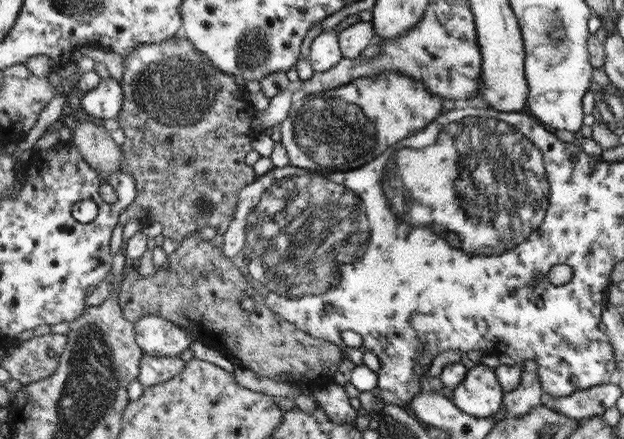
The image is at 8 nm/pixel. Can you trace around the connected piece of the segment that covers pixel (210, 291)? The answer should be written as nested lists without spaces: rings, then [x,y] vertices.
[[[195,231],[185,236],[181,243],[179,243],[177,249],[168,255],[167,261],[168,262],[164,266],[160,267],[160,269],[157,267],[157,271],[153,276],[143,277],[139,275],[138,271],[133,271],[125,277],[125,280],[121,284],[121,291],[119,291],[118,297],[119,306],[122,307],[123,314],[129,320],[132,320],[133,322],[139,321],[144,315],[147,314],[164,317],[165,319],[172,321],[190,332],[193,335],[193,341],[200,340],[207,346],[218,348],[229,359],[236,361],[238,364],[243,365],[248,369],[252,369],[257,374],[257,377],[269,377],[269,379],[274,380],[278,379],[279,382],[284,381],[286,377],[294,377],[294,379],[306,380],[308,383],[313,384],[313,386],[317,385],[317,387],[333,381],[334,373],[339,369],[339,366],[345,357],[342,349],[330,341],[313,337],[309,335],[308,332],[301,331],[296,324],[286,320],[284,316],[277,315],[277,312],[273,311],[272,308],[269,308],[263,302],[258,304],[256,306],[256,310],[254,311],[243,311],[240,308],[240,299],[243,299],[245,295],[247,295],[247,297],[258,298],[253,288],[253,284],[248,282],[246,276],[243,275],[242,271],[233,263],[233,261],[223,253],[223,249],[221,247],[217,247],[217,245],[211,242],[211,240],[203,240],[199,231]]]

